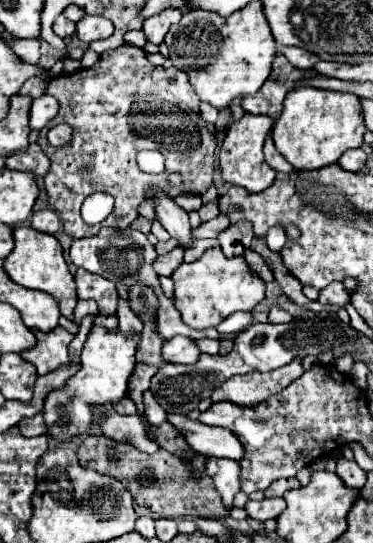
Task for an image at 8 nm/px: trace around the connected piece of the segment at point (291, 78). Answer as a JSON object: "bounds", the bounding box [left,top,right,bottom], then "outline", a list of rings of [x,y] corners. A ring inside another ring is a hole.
{"bounds":[243,53,317,121],"outline":[[[277,53],[275,61],[273,61],[273,71],[263,87],[263,97],[253,95],[251,99],[243,101],[243,107],[245,107],[245,111],[263,113],[263,115],[271,117],[273,121],[277,121],[277,117],[281,115],[281,109],[283,109],[285,95],[289,91],[293,91],[297,87],[297,83],[301,83],[303,79],[309,79],[315,75],[317,75],[317,71],[313,71],[313,69],[309,69],[309,71],[295,69],[293,65],[287,63],[287,59],[281,53]]]}

